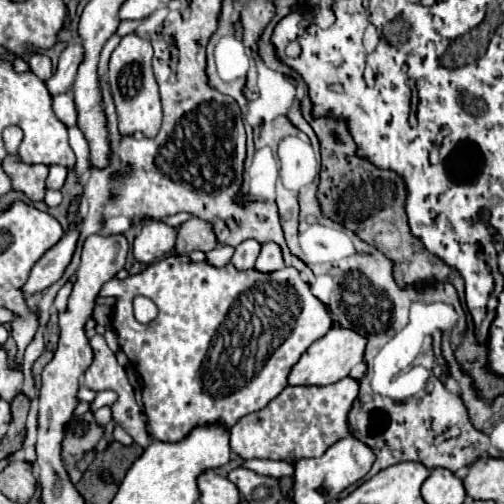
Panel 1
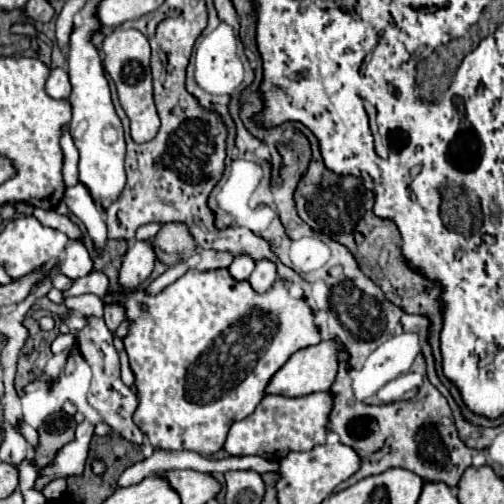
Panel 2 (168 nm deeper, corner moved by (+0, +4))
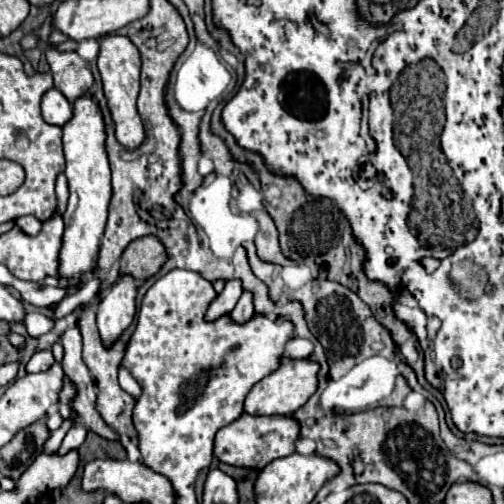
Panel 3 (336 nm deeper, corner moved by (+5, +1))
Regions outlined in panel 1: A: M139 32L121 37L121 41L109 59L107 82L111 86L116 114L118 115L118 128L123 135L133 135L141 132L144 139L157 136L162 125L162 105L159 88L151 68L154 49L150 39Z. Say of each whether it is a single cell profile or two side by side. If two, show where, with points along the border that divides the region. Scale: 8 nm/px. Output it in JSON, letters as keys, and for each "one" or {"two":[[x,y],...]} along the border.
{"A":"one"}

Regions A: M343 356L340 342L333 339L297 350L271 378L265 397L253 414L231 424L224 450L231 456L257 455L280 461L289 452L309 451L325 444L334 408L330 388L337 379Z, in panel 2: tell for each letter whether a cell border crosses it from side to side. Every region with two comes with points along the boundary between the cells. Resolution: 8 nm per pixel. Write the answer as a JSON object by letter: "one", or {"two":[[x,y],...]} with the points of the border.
{"A":{"two":[[329,390],[313,391],[295,396],[283,395],[281,393],[268,393],[265,395]]}}

